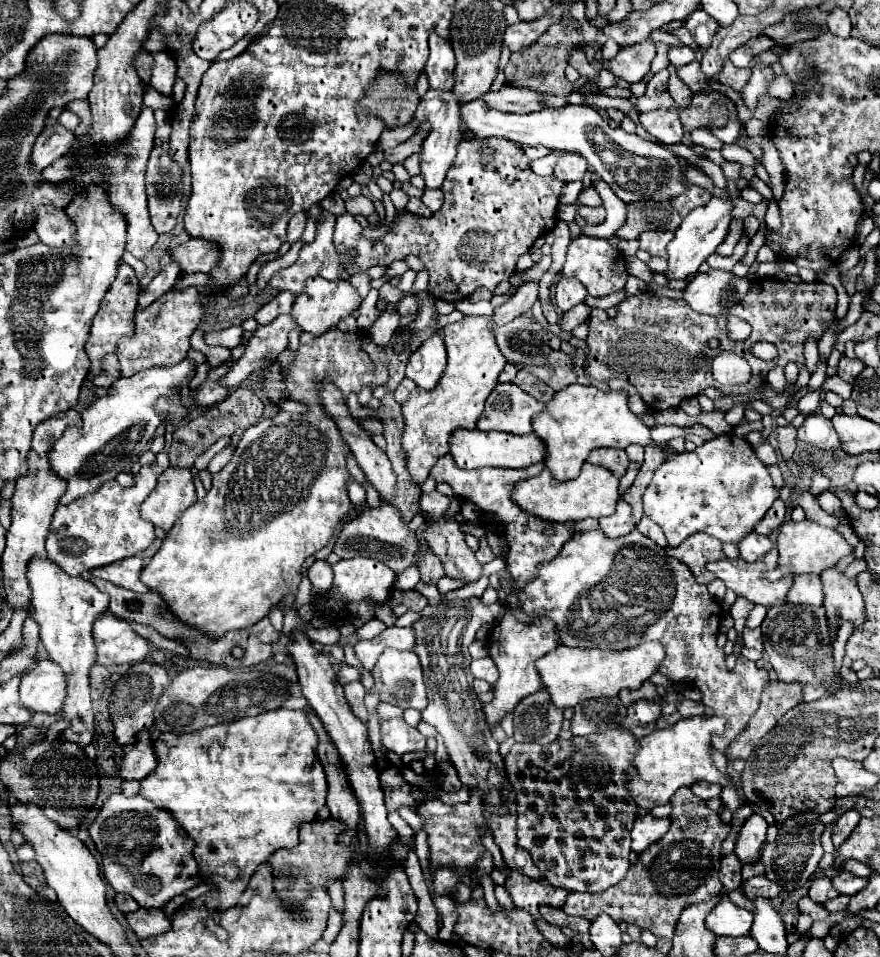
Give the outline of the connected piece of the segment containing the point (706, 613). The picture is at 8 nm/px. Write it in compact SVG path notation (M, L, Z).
M601 530L575 532L575 534L571 536L571 540L563 546L563 550L559 552L559 558L553 558L551 562L539 564L539 576L537 576L533 582L529 582L521 592L519 592L515 586L513 586L513 590L517 592L519 602L521 602L523 610L527 610L527 614L547 616L547 618L551 618L551 620L557 624L557 634L559 634L559 638L561 638L561 644L565 644L565 646L577 646L577 648L603 648L603 650L625 650L625 648L631 648L631 646L641 644L641 642L645 642L645 640L659 640L659 642L665 646L665 652L667 652L665 662L659 664L659 672L663 672L665 676L669 676L673 682L693 682L693 684L701 690L701 694L703 694L703 698L701 698L703 704L705 704L705 714L703 714L703 716L725 716L725 718L727 718L727 730L725 730L725 734L723 734L721 738L719 738L719 736L713 736L713 748L719 750L723 756L727 756L727 750L729 750L731 742L747 728L747 722L751 720L751 716L753 716L755 710L759 708L759 696L761 696L761 692L763 692L763 686L769 682L767 670L759 670L759 668L755 666L755 662L743 656L737 658L736 665L731 670L733 672L727 670L727 666L725 666L725 652L723 652L722 648L717 648L717 644L715 644L715 636L719 633L719 624L721 620L721 606L719 606L719 602L713 600L713 598L709 596L707 586L697 584L697 580L693 578L691 570L689 570L687 566L683 566L683 562L671 558L671 556L665 552L665 548L659 548L655 542L651 542L651 538L643 536L643 534L637 532L637 530L633 530L633 532L625 534L625 536L619 536L619 538L607 538Z

